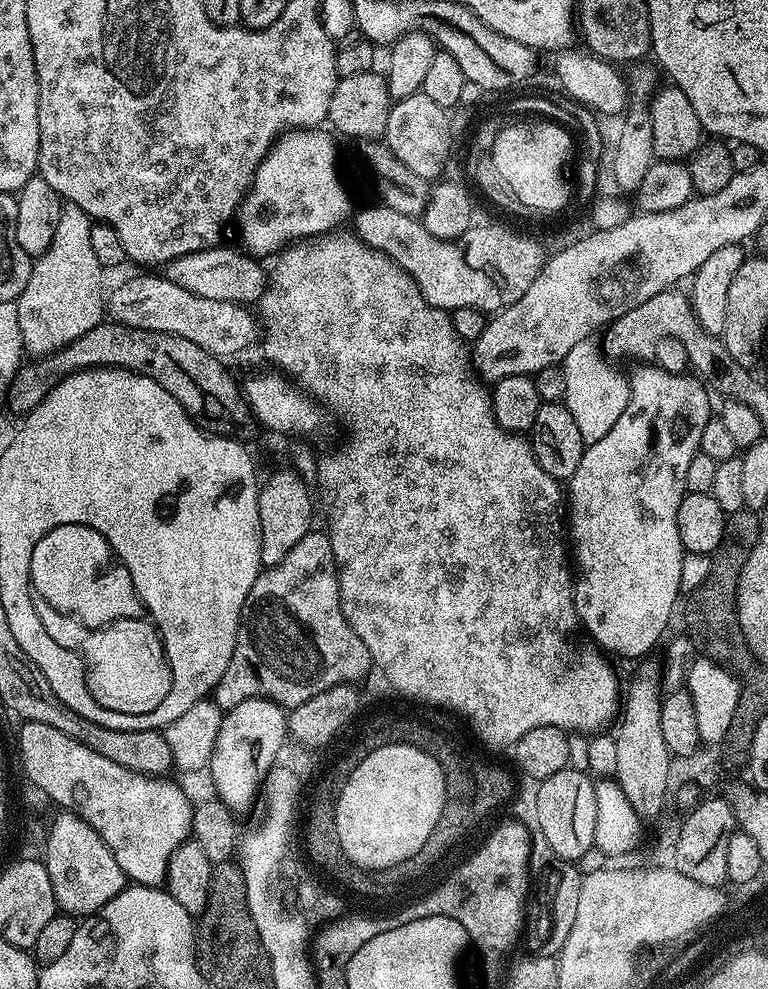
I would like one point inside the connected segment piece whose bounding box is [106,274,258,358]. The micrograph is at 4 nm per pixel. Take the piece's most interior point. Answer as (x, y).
(147, 302)

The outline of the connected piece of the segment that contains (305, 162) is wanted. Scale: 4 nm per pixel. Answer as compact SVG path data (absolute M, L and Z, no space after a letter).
M297 128L285 132L258 166L234 224L240 227L239 243L251 255L265 258L293 242L337 231L349 223L353 212L352 196L340 177L335 142L320 128Z

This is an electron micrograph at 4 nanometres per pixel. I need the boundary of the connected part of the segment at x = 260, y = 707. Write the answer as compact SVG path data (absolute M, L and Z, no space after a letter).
M250 698L227 709L218 730L218 738L214 742L210 765L212 784L216 787L215 795L218 799L236 814L246 811L255 798L257 801L262 781L277 763L276 755L279 754L284 740L288 739L285 709L272 700Z

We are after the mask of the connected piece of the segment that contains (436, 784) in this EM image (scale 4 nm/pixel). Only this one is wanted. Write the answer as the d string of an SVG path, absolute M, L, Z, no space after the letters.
M381 748L362 755L355 761L352 770L354 772L352 780L346 782L344 800L340 800L340 840L344 840L344 849L348 851L348 857L352 860L360 860L360 864L380 868L384 864L394 864L395 860L404 860L408 852L416 852L416 848L424 844L424 836L428 836L428 828L432 828L432 820L436 820L436 812L440 812L440 772L436 772L436 764L432 764L429 756L420 756L420 752L415 752L413 748Z

